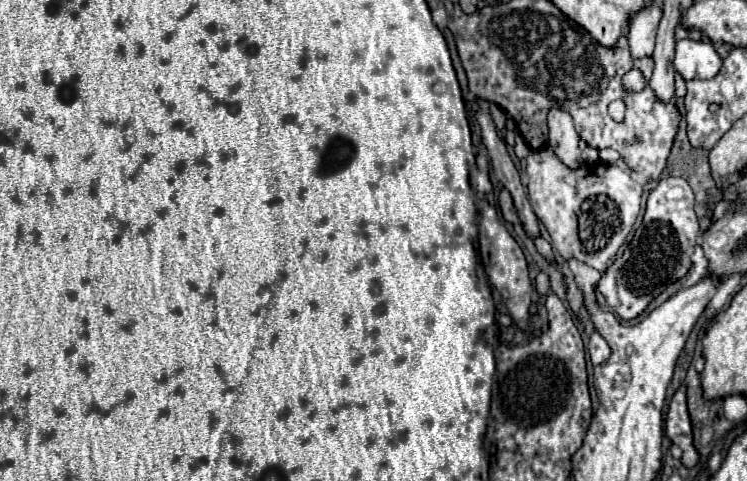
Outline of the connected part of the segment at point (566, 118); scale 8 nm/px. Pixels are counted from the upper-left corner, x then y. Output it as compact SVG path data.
M549 109L549 145L561 157L565 165L571 169L577 169L577 165L583 165L581 151L579 151L579 135L573 127L573 119L567 111L561 109Z

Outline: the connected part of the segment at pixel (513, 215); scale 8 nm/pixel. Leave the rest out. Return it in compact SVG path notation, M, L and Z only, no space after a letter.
M501 189L499 207L501 207L501 215L503 215L503 219L507 223L519 223L519 217L517 217L517 211L515 211L515 205L513 205L513 199L511 199L511 193L507 189Z

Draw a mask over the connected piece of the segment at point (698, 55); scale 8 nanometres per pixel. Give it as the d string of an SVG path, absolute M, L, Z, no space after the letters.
M681 39L681 41L677 41L673 65L675 65L675 71L679 71L683 75L685 81L713 79L719 73L723 59L711 43Z

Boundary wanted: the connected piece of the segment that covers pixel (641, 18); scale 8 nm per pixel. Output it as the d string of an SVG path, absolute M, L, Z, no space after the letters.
M649 1L643 9L635 13L629 27L629 47L633 57L647 57L653 53L661 15L663 9L653 1Z

